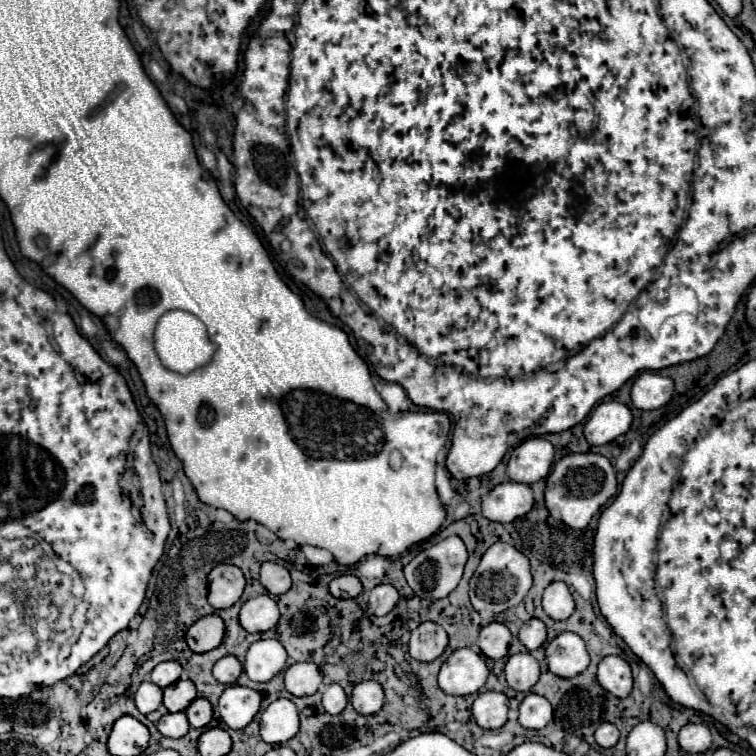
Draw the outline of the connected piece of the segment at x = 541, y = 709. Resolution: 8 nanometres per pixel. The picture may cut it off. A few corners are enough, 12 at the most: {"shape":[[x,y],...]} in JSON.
{"shape":[[527,694],[519,706],[523,728],[545,728],[553,718],[547,698]]}

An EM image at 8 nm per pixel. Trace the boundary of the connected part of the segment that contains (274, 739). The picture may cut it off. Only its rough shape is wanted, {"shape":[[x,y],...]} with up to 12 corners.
{"shape":[[279,698],[261,714],[261,738],[283,744],[299,732],[291,700]]}

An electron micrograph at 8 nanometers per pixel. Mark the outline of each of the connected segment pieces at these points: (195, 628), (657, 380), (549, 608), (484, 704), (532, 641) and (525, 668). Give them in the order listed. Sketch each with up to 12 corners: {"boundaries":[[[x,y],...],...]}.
{"boundaries":[[[221,616],[199,618],[187,630],[193,652],[209,652],[223,642]],[[641,372],[631,388],[633,406],[655,410],[673,396],[673,380]],[[563,582],[543,592],[543,610],[553,620],[565,620],[575,610]],[[483,692],[473,718],[485,730],[507,722],[507,696]],[[539,618],[527,620],[519,640],[527,650],[547,640],[547,628]],[[513,654],[505,666],[507,682],[529,692],[539,680],[539,662]]]}

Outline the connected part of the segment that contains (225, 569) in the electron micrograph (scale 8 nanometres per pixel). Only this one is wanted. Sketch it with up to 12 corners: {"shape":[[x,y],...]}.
{"shape":[[219,564],[209,574],[209,604],[231,608],[245,590],[237,566]]}

